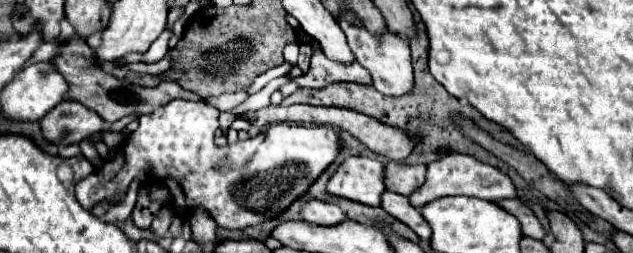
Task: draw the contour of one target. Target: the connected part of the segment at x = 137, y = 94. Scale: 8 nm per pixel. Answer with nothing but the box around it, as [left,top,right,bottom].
[54,35,204,123]

